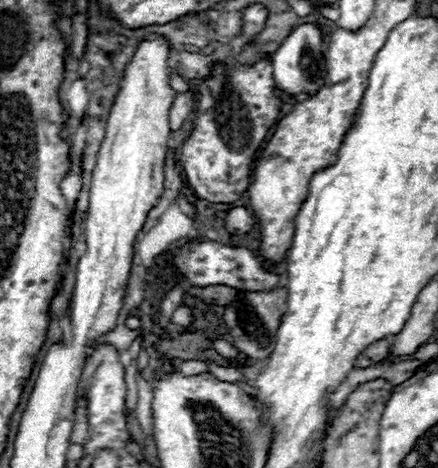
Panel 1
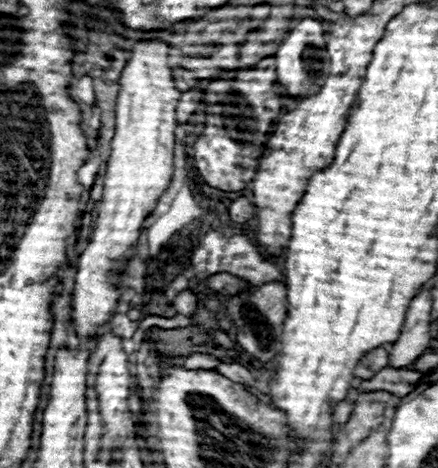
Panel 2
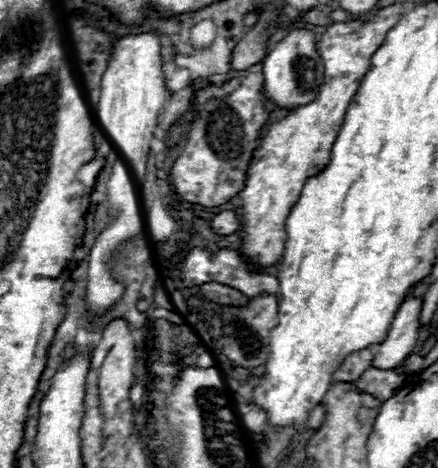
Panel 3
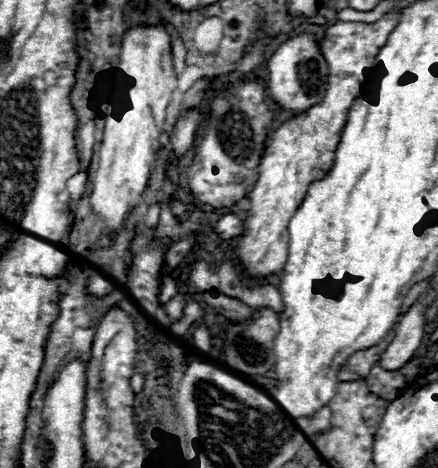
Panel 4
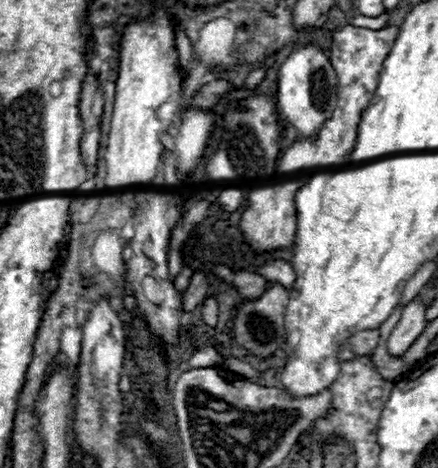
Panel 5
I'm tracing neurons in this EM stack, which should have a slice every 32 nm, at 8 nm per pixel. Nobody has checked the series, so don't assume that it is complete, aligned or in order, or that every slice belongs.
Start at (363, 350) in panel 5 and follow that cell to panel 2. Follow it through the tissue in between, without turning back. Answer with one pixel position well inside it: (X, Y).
(372, 364)

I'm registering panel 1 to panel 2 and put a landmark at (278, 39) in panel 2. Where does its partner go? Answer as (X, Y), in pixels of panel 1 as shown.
(274, 44)

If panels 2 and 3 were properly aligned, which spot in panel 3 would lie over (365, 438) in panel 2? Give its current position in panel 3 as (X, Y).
(344, 442)

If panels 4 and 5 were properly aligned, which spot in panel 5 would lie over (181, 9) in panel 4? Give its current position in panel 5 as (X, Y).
(185, 10)

